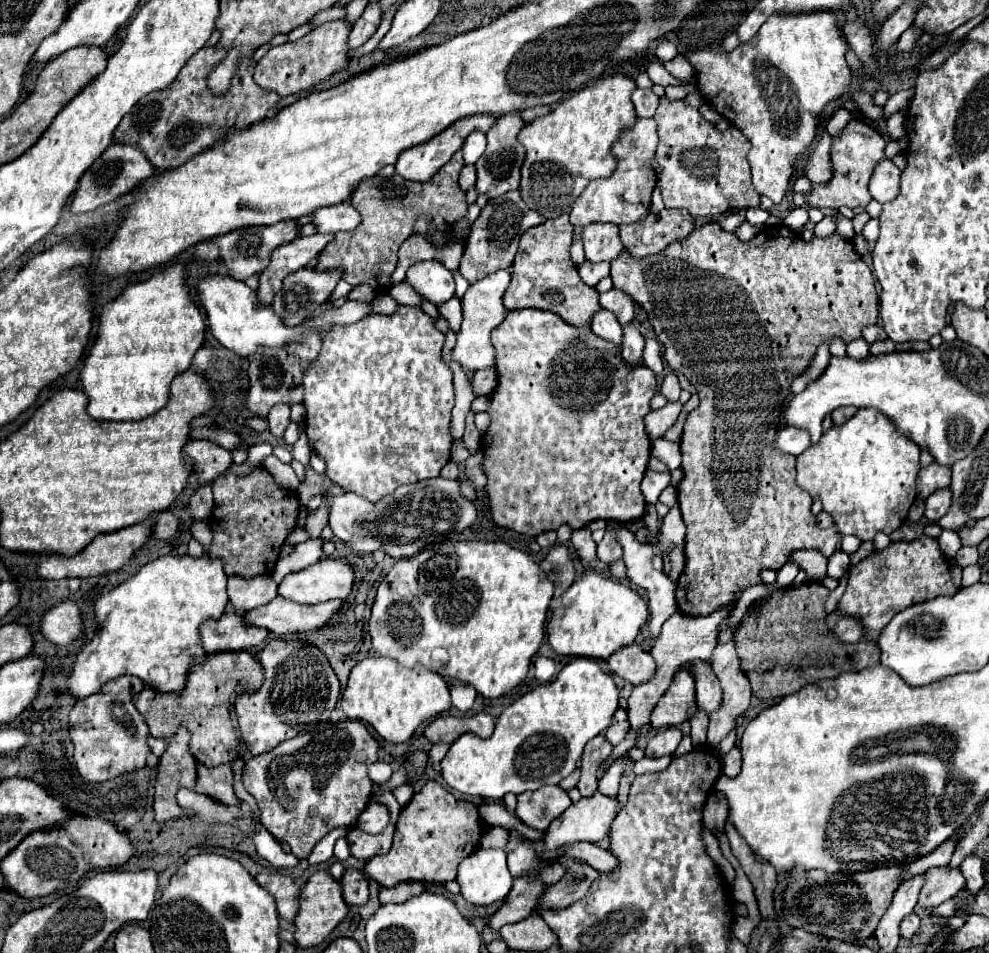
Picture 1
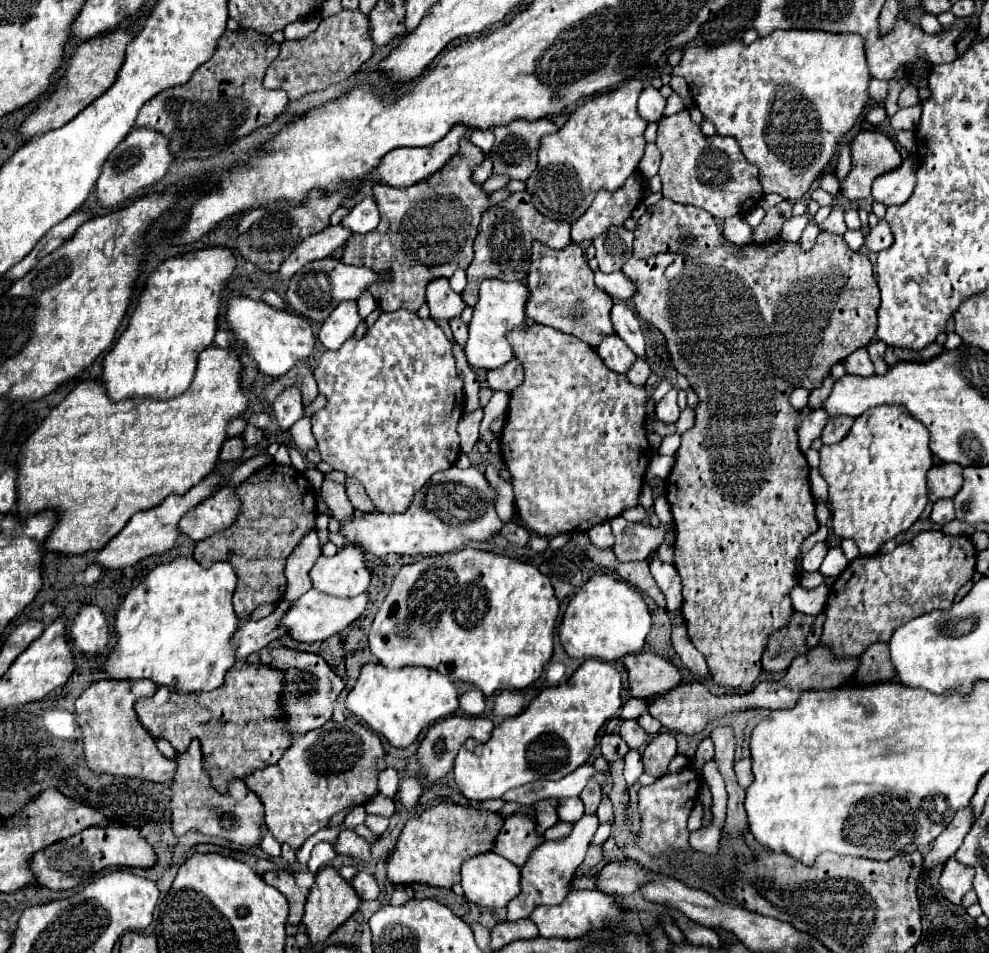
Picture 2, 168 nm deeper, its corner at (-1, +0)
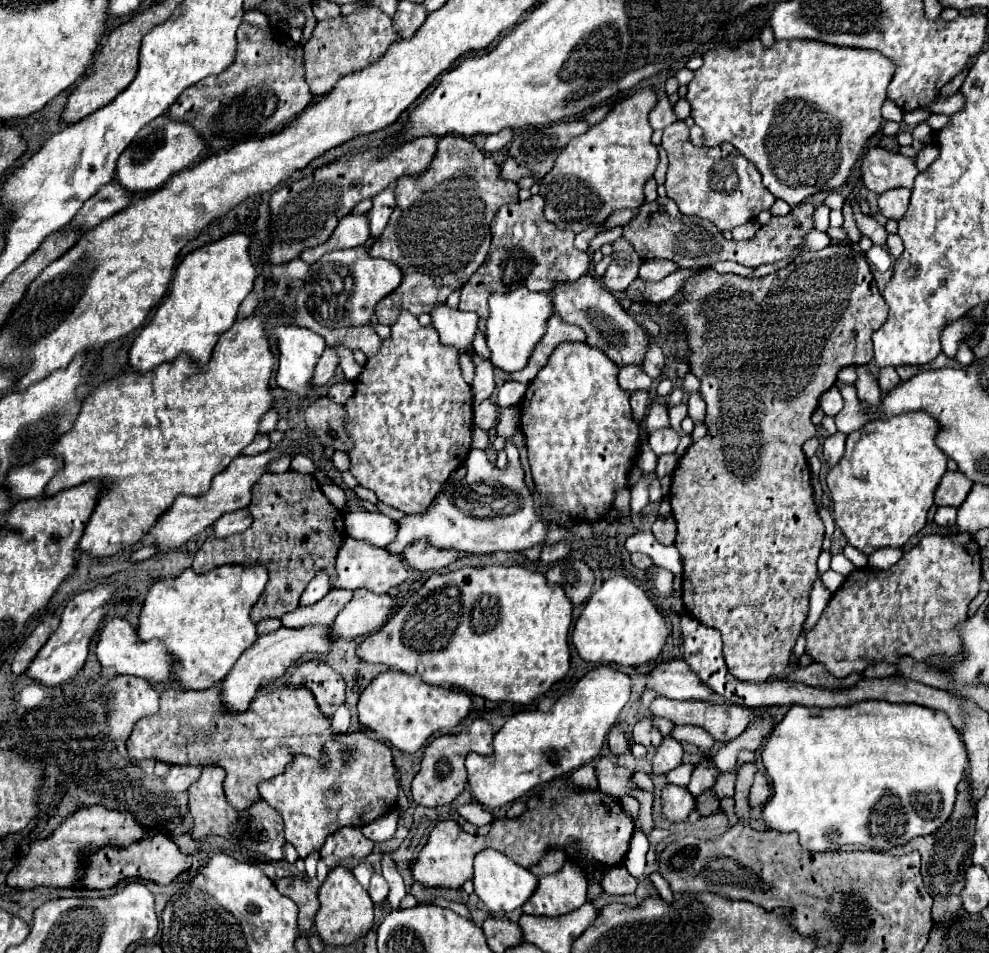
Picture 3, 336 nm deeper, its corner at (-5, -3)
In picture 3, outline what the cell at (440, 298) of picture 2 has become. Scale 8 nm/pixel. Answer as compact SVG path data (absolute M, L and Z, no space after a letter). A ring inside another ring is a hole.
M446 302L436 304L430 310L432 326L440 334L442 344L450 344L458 350L470 350L474 332L478 326L476 312L462 312L458 308L450 308Z

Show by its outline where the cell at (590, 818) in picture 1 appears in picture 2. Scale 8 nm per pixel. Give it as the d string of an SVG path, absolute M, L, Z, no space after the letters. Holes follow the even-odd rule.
M584 815L580 821L574 823L574 829L566 839L546 841L532 851L528 863L522 867L522 893L514 897L508 905L508 921L518 921L522 917L528 917L538 905L560 905L564 901L564 897L572 891L570 887L572 879L576 875L576 869L586 857L588 843L596 833L598 825L600 823L596 815Z

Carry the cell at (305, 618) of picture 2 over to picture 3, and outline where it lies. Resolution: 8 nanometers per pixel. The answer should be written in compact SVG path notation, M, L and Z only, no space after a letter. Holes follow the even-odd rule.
M354 590L352 600L338 612L330 632L336 638L358 638L380 630L394 608L388 594L372 594L368 590Z

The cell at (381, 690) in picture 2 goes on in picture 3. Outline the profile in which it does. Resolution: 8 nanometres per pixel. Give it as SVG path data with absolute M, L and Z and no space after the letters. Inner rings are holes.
M388 670L378 674L362 690L358 700L358 720L362 726L374 730L380 740L390 742L402 752L414 754L428 742L432 734L440 730L450 730L460 724L460 720L468 716L470 708L472 700L464 692L454 692L442 686L430 686L418 676Z

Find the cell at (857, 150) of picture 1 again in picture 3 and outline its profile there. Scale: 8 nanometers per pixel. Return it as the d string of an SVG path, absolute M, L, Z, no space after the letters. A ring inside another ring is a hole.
M880 146L868 148L868 152L862 158L860 172L862 184L876 194L882 194L884 190L898 186L912 188L914 178L918 176L912 158L902 156L900 152L888 152Z

